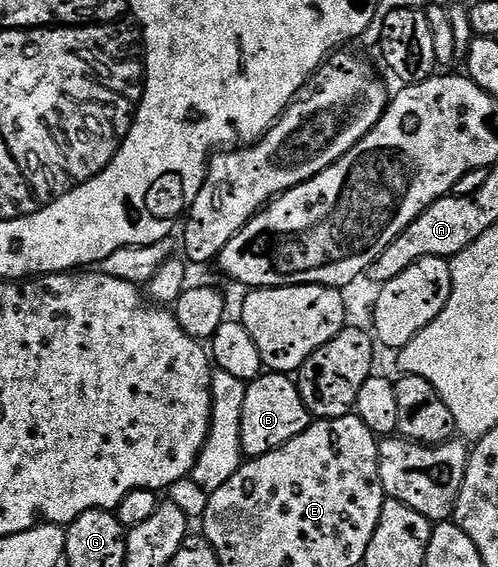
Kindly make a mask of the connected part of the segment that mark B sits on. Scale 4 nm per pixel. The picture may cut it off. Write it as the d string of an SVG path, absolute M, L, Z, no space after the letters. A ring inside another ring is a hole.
M263 371L262 375L249 381L244 394L242 411L242 454L246 458L257 458L292 442L304 430L308 430L312 417L304 398L300 398L298 381L285 372Z

